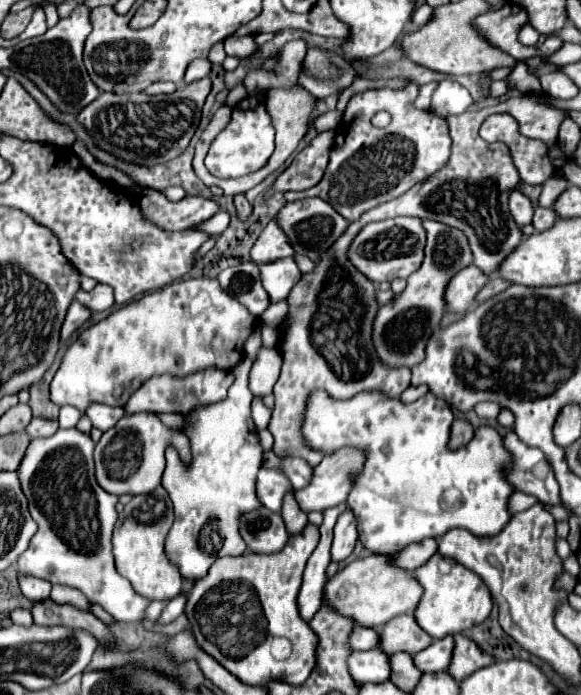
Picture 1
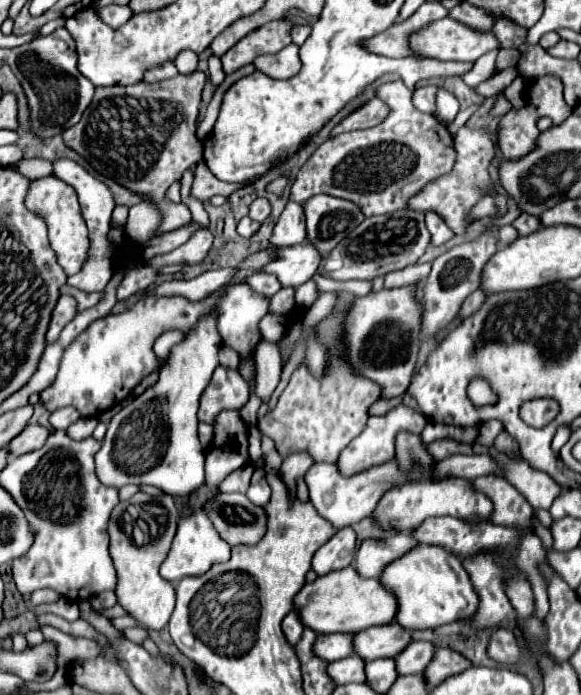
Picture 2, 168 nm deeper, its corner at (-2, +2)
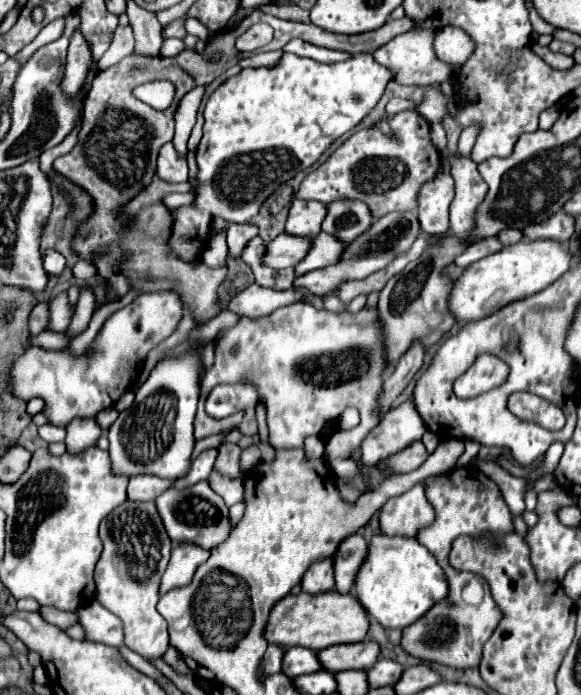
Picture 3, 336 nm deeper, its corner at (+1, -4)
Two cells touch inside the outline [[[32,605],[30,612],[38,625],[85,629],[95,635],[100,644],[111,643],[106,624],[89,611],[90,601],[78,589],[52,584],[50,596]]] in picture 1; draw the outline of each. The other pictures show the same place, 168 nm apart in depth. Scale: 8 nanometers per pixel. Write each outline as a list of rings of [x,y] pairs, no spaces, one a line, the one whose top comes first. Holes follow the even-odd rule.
[[[52,584],[50,599],[61,604],[70,604],[81,610],[88,610],[90,601],[78,589],[63,584]]]
[[[50,596],[35,601],[32,605],[30,612],[34,623],[38,625],[85,629],[95,635],[100,644],[111,643],[112,636],[110,636],[106,624],[102,623],[89,609],[81,610],[74,605],[57,603],[50,599]]]

